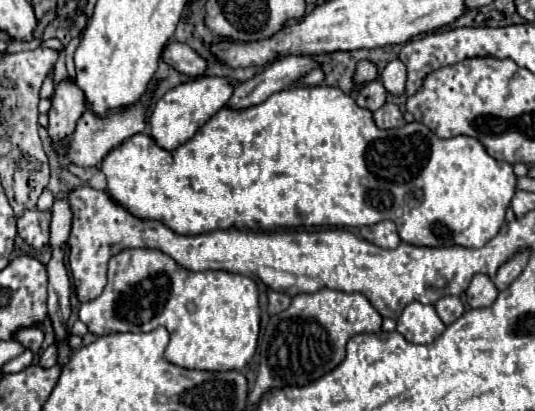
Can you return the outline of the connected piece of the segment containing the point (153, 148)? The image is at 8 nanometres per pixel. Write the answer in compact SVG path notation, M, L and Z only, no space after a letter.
M326 85L284 89L268 97L264 103L248 107L244 111L232 111L228 107L222 107L204 127L198 129L198 133L190 141L186 141L174 151L164 151L158 145L154 145L154 139L150 135L138 133L106 155L106 159L102 161L102 173L108 179L108 193L112 195L112 199L116 199L120 205L124 205L128 211L132 211L140 219L164 221L166 227L170 227L172 231L180 235L202 235L204 231L216 231L216 227L244 227L244 231L274 231L280 227L298 227L298 225L366 227L366 225L376 225L384 219L390 219L398 225L398 235L402 241L412 245L426 245L426 247L448 247L448 245L482 247L488 239L492 239L500 231L506 209L516 193L516 183L518 183L518 177L512 165L492 159L478 139L472 139L466 135L440 139L424 123L416 123L416 121L400 129L378 129L368 109L358 107L356 101L350 95L346 95L342 89L326 87Z

